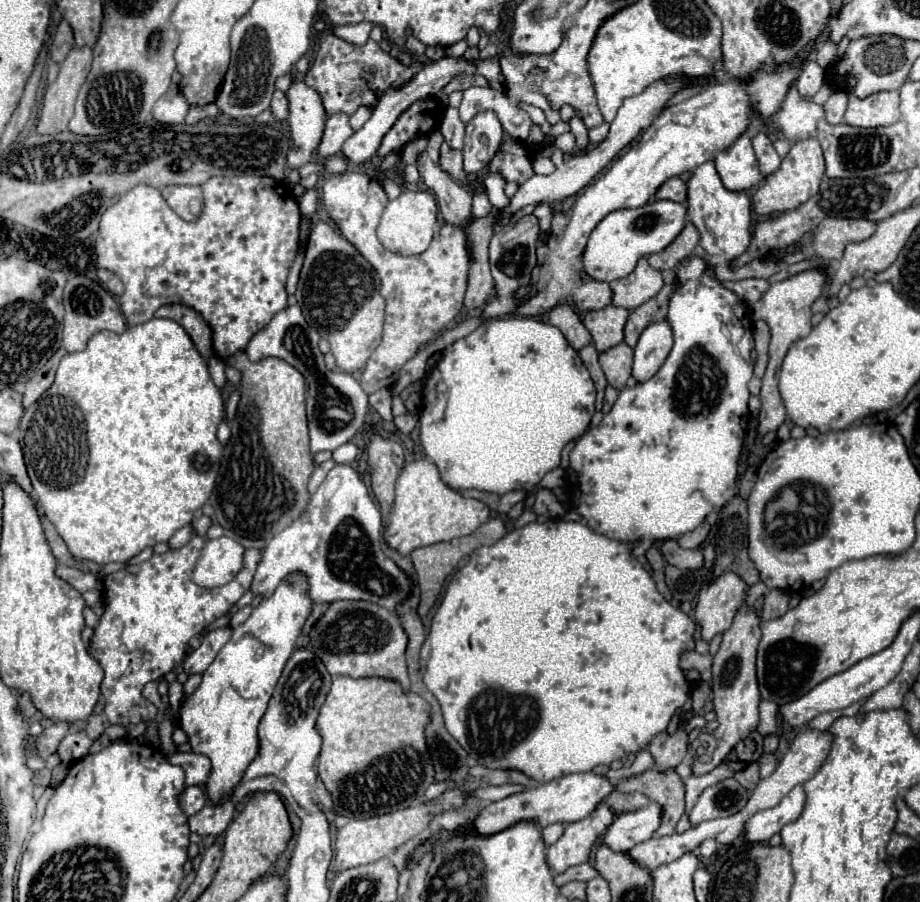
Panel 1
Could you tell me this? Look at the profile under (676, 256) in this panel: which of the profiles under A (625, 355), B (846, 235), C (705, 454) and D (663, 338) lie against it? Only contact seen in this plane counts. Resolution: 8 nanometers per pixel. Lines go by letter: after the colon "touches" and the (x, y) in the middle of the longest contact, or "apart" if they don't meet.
A: apart
B: apart
C: touches (683, 262)
D: apart

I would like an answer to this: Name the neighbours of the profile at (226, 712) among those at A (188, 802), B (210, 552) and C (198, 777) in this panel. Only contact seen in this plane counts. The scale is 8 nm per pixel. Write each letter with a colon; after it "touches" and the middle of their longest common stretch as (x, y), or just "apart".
A: touches (206, 794)
B: apart
C: touches (209, 761)

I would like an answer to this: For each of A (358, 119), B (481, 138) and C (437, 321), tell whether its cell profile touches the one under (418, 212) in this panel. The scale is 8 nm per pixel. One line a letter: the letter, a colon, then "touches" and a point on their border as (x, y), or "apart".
A: apart
B: apart
C: touches (392, 251)

